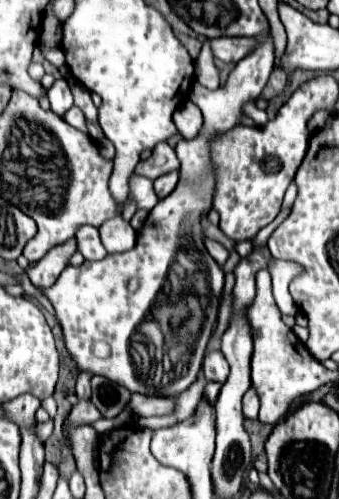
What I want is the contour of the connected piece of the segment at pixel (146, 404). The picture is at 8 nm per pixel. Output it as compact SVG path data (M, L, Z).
M133 393L129 407L137 417L151 417L151 415L169 415L175 411L177 397L155 397L155 395L141 395Z

